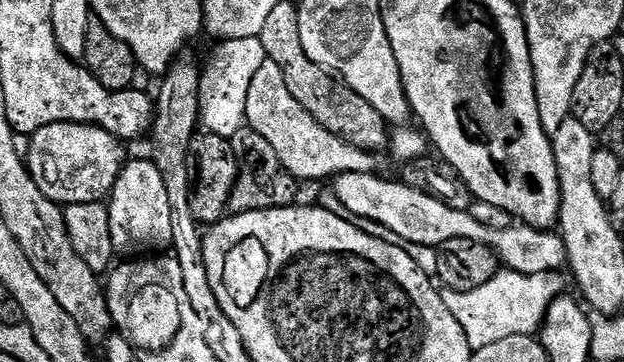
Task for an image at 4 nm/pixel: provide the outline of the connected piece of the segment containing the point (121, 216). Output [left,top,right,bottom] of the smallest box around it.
[107,158,173,257]

